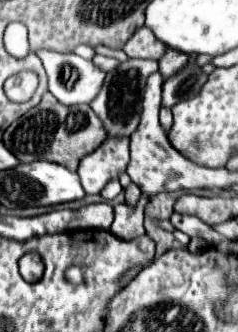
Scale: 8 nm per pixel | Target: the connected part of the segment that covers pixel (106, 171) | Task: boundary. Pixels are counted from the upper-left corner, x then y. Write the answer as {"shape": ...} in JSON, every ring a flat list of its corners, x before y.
{"shape":[[107,138,77,168,87,194,99,194,109,180,117,180,129,164,129,138]]}

